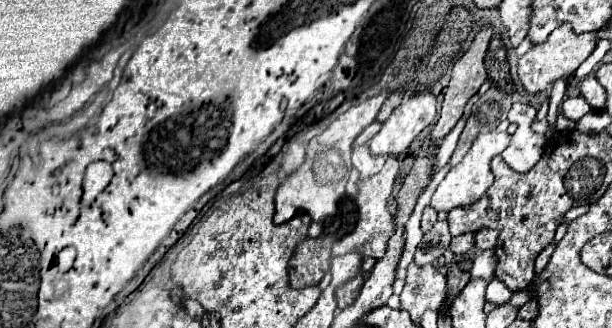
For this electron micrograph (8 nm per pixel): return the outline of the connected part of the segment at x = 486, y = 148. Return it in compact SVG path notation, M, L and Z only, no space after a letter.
M488 131L488 133L482 133L474 139L470 151L464 155L464 159L452 167L448 171L448 175L444 177L444 181L438 185L438 189L434 191L432 195L432 207L436 211L452 211L456 207L464 207L464 205L472 205L476 203L476 199L480 199L486 189L492 185L494 181L494 175L490 171L490 161L494 159L494 155L500 155L510 143L510 135L508 133L498 133L498 131Z

